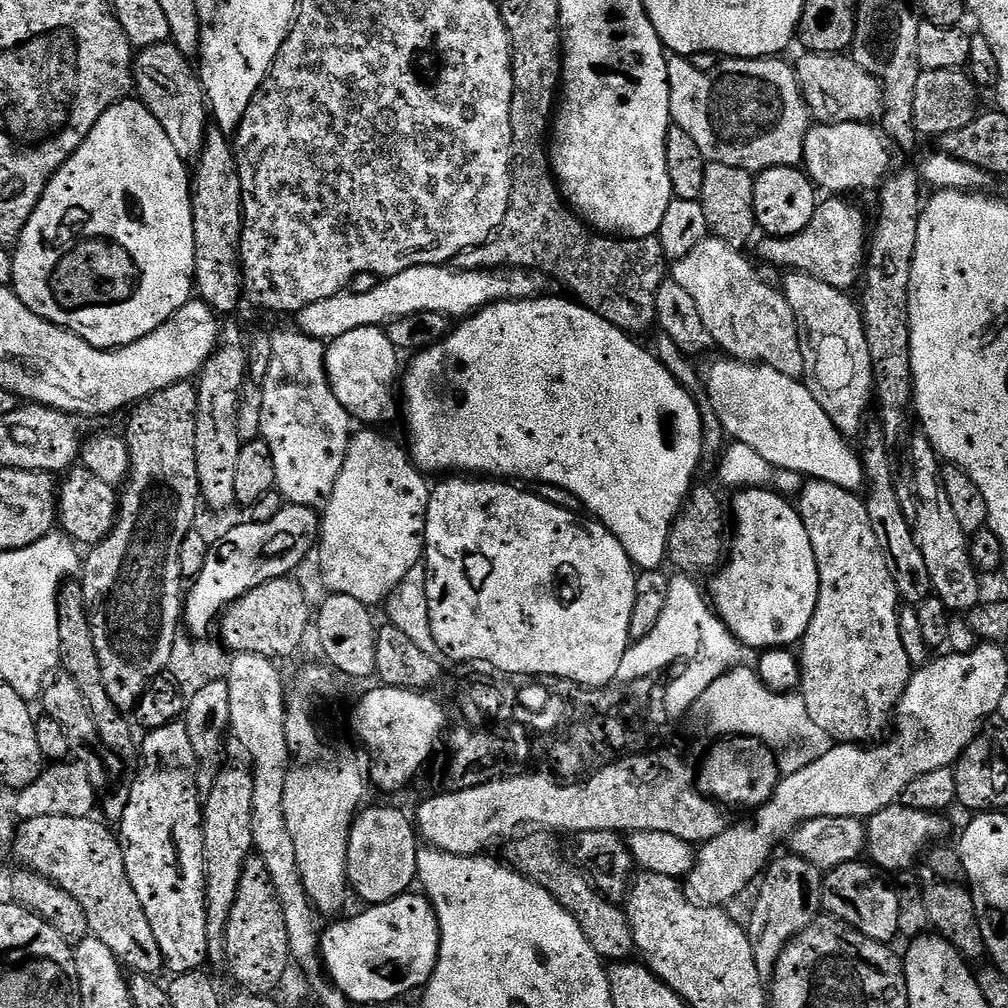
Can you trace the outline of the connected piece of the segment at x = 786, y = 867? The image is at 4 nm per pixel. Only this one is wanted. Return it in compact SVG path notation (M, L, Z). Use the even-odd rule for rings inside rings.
M777 855L762 873L756 892L756 909L746 920L750 946L754 950L754 962L758 962L758 974L765 978L775 977L782 954L797 939L799 932L807 933L816 920L816 912L808 908L819 901L824 887L821 869L814 867L801 856ZM760 887L760 889L758 889ZM796 936L796 937L795 937Z

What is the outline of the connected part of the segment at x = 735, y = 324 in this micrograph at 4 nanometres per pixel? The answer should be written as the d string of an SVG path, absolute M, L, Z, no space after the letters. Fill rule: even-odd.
M705 238L702 242L698 242L698 246L694 246L694 250L690 250L681 260L675 261L670 268L670 279L678 282L678 286L683 286L690 298L694 298L694 302L698 305L698 314L702 314L702 322L706 326L706 330L712 336L713 345L718 349L721 348L721 353L727 354L733 360L747 360L749 364L768 364L774 370L778 370L787 376L799 377L801 375L804 363L802 362L802 354L800 353L800 343L798 342L798 326L794 318L794 310L790 310L790 306L786 302L783 291L781 289L767 289L766 285L761 283L756 273L757 265L751 263L744 257L745 253L738 248L732 248L726 242L715 238Z

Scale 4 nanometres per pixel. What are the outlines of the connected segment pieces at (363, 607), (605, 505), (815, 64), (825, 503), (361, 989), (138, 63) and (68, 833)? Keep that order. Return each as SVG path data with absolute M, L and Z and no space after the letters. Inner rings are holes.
M325 595L320 604L320 613L314 616L314 636L324 651L329 665L341 677L349 676L352 680L364 680L375 677L376 662L374 650L376 649L376 633L378 624L372 621L369 605L358 602L349 596ZM344 675L344 676L343 676Z
M545 295L543 298L533 298L531 300L501 300L498 304L487 304L485 308L479 312L463 317L459 321L460 324L451 329L448 337L442 342L438 342L434 346L425 348L424 351L415 353L411 357L412 360L407 361L406 367L402 372L402 420L408 423L408 436L412 439L412 448L410 447L410 455L412 463L425 473L444 472L440 474L479 474L484 478L503 478L508 482L524 482L520 480L533 480L536 486L541 484L553 484L555 488L566 490L570 494L574 494L580 499L583 509L589 517L595 518L599 523L604 524L610 530L610 534L614 534L614 538L618 538L618 542L622 542L622 546L626 550L626 554L632 559L633 564L640 570L656 570L665 563L668 555L668 535L672 529L672 523L676 521L676 517L680 514L680 509L684 507L684 501L688 499L688 493L694 487L694 481L697 479L696 467L700 464L700 455L704 452L704 420L700 417L700 408L696 405L696 400L676 381L676 376L659 360L656 356L651 356L642 345L639 339L633 338L629 333L623 332L618 326L614 326L610 322L606 322L606 318L602 318L598 314L594 314L589 308L583 304L576 303L571 298L563 298L559 300L556 296Z
M805 51L803 55L800 61L795 61L794 67L800 83L800 93L804 96L813 121L822 124L845 124L846 122L863 124L875 121L875 116L877 119L881 115L884 92L880 88L880 83L870 74L866 74L866 70L862 70L862 66L858 66L858 62L854 62L851 55L810 51Z
M809 479L801 487L798 499L802 526L806 526L810 546L814 548L820 583L810 626L798 645L798 694L806 702L806 710L810 710L810 718L814 718L814 723L826 730L833 741L845 744L868 742L876 738L871 736L879 734L884 719L895 713L896 703L900 701L914 671L906 646L902 646L902 601L890 570L886 570L878 538L874 538L874 530L870 530L867 503L857 493L842 490L842 486L834 486L830 482Z
M409 890L385 904L374 904L365 907L361 916L352 920L347 928L340 922L332 922L329 928L323 929L320 938L320 955L323 967L340 993L347 996L353 1005L356 1004L388 1004L407 992L423 989L428 979L434 974L436 963L440 957L440 923L436 911L427 896Z
M171 42L139 49L134 60L134 92L140 103L148 107L150 114L154 114L158 122L162 122L162 130L166 130L166 135L170 137L170 142L174 150L178 150L180 157L185 162L195 161L204 144L204 133L210 127L210 109L193 61L181 54Z
M92 816L82 818L30 818L23 821L16 830L15 859L20 859L25 869L35 870L42 876L53 880L59 888L64 888L70 898L74 898L82 906L86 914L88 931L95 939L100 940L124 965L125 969L142 976L155 977L156 972L165 971L162 950L158 950L158 941L154 939L154 930L150 930L150 918L146 918L146 910L142 910L142 902L138 902L138 894L134 894L134 886L126 874L124 851L117 833L112 832L104 824L99 824Z

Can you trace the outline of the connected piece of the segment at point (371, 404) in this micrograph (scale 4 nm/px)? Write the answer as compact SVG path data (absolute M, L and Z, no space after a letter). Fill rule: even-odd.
M362 326L342 334L324 349L324 370L328 375L330 390L347 410L353 421L364 426L380 426L398 416L398 377L402 372L402 360L398 350L390 342L383 327Z

